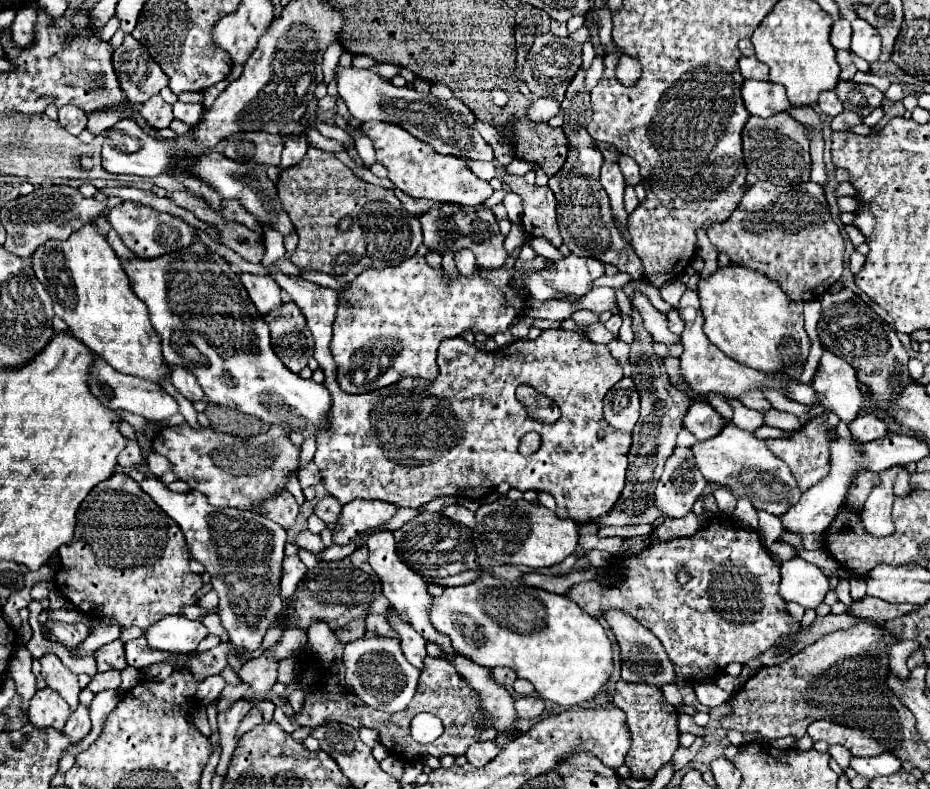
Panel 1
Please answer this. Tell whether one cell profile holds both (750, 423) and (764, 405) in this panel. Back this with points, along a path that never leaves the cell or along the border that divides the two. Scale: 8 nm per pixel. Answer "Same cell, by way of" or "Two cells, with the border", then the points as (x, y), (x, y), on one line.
Two cells, with the border (728, 399), (739, 400), (746, 407), (760, 411), (764, 414)

